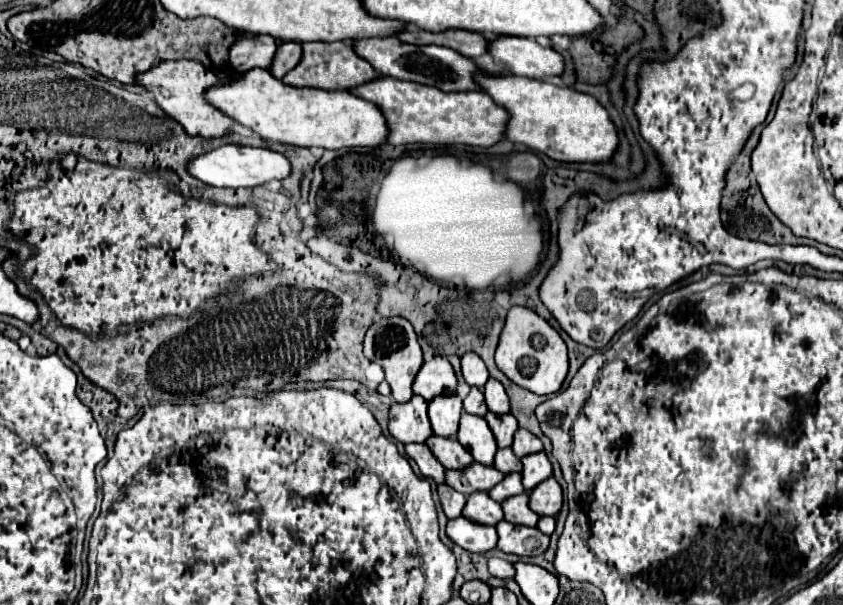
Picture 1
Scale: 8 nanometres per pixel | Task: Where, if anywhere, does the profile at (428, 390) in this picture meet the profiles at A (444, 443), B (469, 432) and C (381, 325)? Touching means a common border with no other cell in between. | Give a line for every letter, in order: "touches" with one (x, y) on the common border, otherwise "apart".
A: apart
B: apart
C: touches (415, 376)

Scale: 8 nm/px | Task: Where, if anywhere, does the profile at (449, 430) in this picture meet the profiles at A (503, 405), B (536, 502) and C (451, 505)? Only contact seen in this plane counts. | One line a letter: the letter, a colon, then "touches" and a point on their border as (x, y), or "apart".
A: apart
B: apart
C: apart

